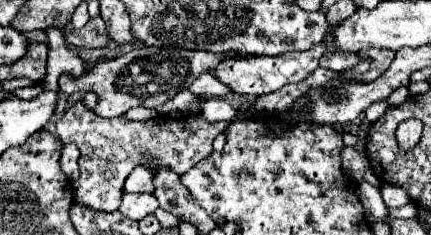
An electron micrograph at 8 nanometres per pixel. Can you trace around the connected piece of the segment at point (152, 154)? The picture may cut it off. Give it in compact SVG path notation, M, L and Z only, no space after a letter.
M82 102L70 106L60 122L56 124L58 138L68 144L72 142L80 150L80 178L74 184L74 198L84 206L92 206L94 210L116 210L122 202L124 180L132 172L132 168L144 164L154 170L168 168L182 176L196 162L212 154L212 140L218 134L224 134L226 128L236 120L248 120L248 112L240 112L230 122L206 122L202 114L188 114L182 118L172 116L156 116L144 122L134 122L124 116L116 118L96 118L92 110L88 110Z

